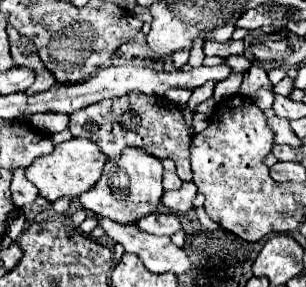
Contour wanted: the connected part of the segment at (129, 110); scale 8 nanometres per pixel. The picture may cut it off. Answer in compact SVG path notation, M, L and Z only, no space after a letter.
M126 93L124 97L100 101L88 105L76 113L68 115L68 129L74 137L84 137L94 141L108 159L120 157L124 147L144 149L156 159L172 159L176 163L176 173L184 183L192 181L190 169L190 129L184 123L182 111L176 103L166 97L146 97L144 93Z

